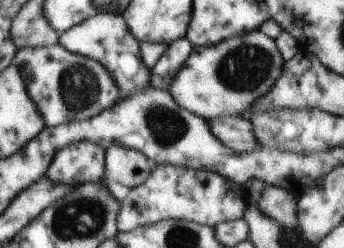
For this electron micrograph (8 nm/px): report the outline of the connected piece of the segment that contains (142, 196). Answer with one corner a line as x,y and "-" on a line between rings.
166,164
152,165
152,173
142,182
140,186
132,188
120,202
120,209
117,215
117,227
122,232
136,230
142,226
152,225
161,220
184,220
185,222
194,222
206,224
215,227
218,222
235,220
242,218
245,213
245,207
248,205
245,199
242,199
244,191
240,185
234,185
233,181
222,179
218,172
208,170
195,170
182,166
173,166

